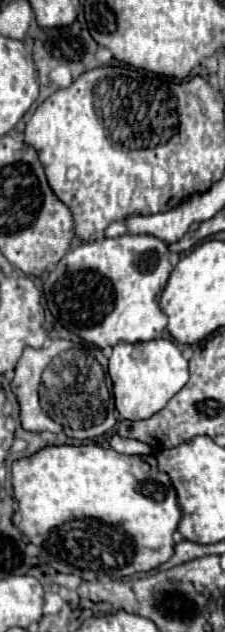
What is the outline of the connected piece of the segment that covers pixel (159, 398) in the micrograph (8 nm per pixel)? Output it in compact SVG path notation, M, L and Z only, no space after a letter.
M152 339L146 343L118 343L112 351L112 357L108 359L108 375L112 379L114 387L114 399L116 399L116 409L122 419L128 421L142 421L158 413L160 409L166 407L166 403L186 385L188 381L188 361L182 357L178 345L174 345L168 339Z

